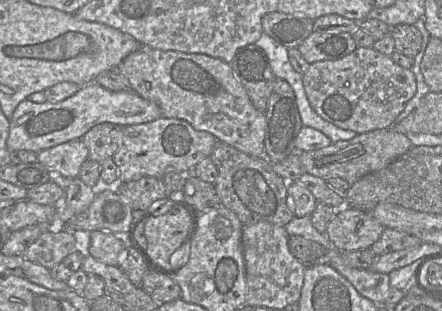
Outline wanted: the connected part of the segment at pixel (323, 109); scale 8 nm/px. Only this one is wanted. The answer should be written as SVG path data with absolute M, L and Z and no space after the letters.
M357 47L338 60L310 64L303 75L303 86L311 107L320 117L357 134L393 126L417 90L411 69L402 68L390 56L364 47Z

